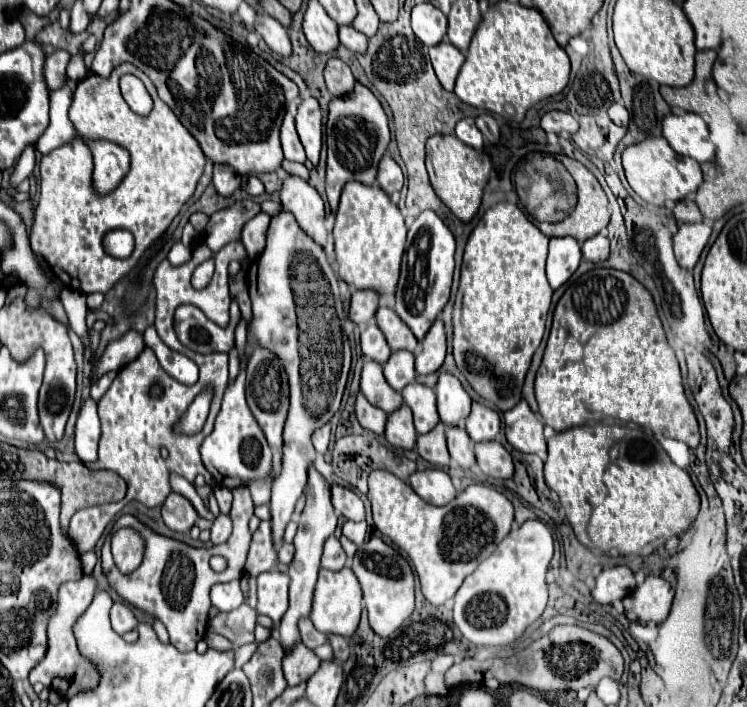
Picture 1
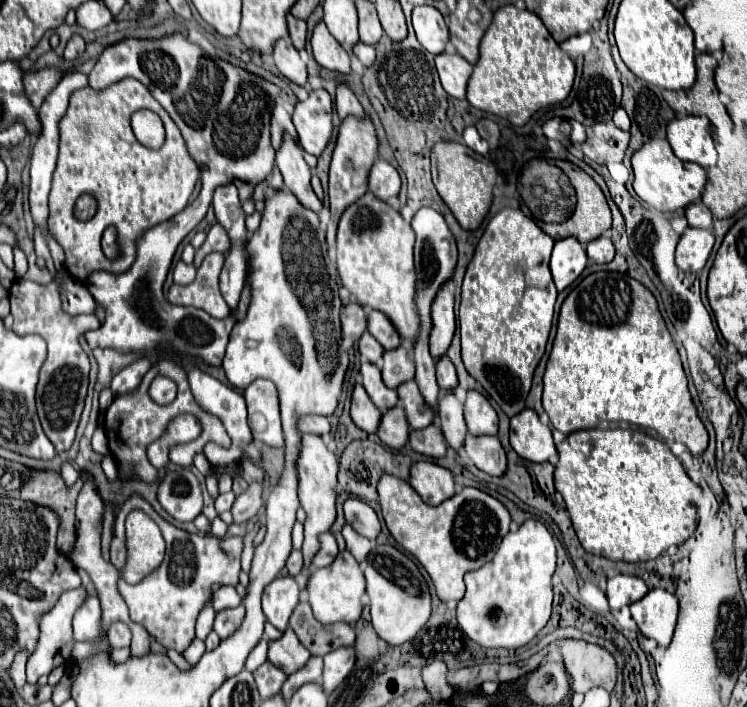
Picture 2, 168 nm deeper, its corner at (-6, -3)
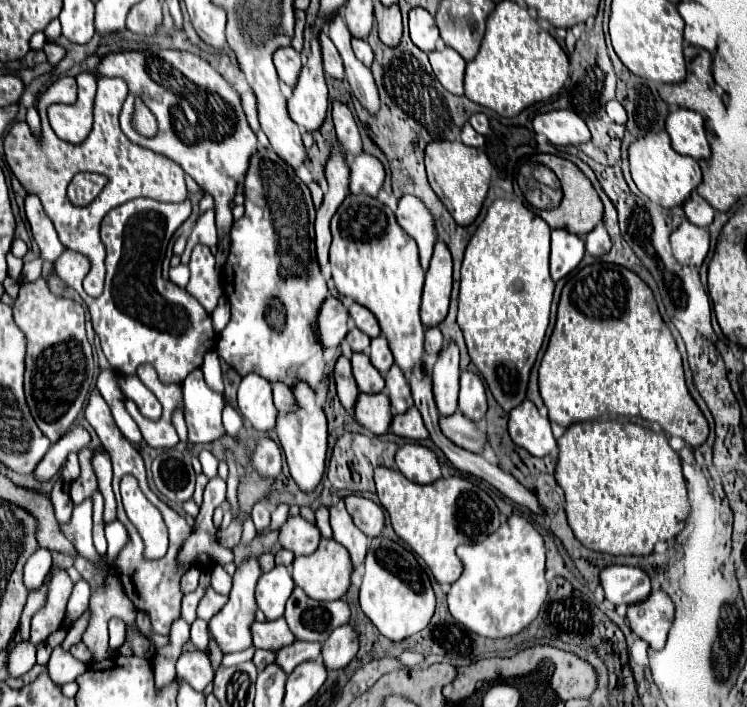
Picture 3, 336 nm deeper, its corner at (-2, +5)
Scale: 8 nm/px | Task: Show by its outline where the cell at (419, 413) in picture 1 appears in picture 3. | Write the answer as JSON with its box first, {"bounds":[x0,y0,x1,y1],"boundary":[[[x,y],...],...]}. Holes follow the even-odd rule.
{"bounds":[385,364,413,414],"boundary":[[[393,364],[389,368],[389,372],[385,374],[385,392],[391,400],[391,408],[393,412],[401,414],[407,412],[407,408],[413,406],[413,398],[411,398],[411,388],[409,382],[405,380],[403,372]]]}

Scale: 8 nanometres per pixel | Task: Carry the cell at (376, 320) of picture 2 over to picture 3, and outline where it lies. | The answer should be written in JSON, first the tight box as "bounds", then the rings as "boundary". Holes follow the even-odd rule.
{"bounds":[347,304,381,338],"boundary":[[[349,304],[347,310],[349,310],[349,316],[351,316],[353,324],[355,324],[359,330],[363,330],[369,338],[375,338],[375,336],[381,334],[375,316],[373,316],[367,308],[363,308],[361,304]]]}

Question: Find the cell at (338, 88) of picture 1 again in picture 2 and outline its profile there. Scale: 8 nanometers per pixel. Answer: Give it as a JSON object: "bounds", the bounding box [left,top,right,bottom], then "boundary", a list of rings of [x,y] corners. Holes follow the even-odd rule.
{"bounds":[335,82,365,118],"boundary":[[[343,82],[337,86],[335,108],[337,108],[339,118],[345,118],[345,116],[349,116],[349,114],[353,114],[353,116],[363,116],[363,112],[365,112],[363,106],[361,106],[361,102],[357,100],[355,92],[353,92],[347,84],[343,84]]]}

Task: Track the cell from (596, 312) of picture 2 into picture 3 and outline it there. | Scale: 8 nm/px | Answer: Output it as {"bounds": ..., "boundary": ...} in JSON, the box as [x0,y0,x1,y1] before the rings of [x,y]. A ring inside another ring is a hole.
{"bounds":[539,262,709,448],"boundary":[[[595,262],[577,270],[565,282],[557,324],[539,366],[539,390],[549,410],[549,420],[563,428],[615,412],[659,422],[667,434],[683,438],[693,448],[701,446],[709,434],[707,420],[685,386],[681,354],[657,310],[651,288],[635,272],[617,264]]]}

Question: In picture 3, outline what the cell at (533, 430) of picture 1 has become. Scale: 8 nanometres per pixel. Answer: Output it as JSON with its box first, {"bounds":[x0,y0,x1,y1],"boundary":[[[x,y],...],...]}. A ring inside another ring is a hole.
{"bounds":[509,400,557,456],"boundary":[[[525,400],[511,410],[509,434],[515,444],[533,456],[557,456],[557,442],[551,432],[551,422],[537,412],[531,400]]]}

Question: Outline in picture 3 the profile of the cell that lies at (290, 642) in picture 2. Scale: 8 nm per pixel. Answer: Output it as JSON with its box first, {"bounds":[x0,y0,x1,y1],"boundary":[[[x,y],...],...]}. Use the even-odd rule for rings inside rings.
{"bounds":[251,618,295,652],"boundary":[[[279,618],[273,622],[253,622],[251,624],[251,636],[253,636],[255,648],[267,648],[273,652],[295,642],[295,636],[289,630],[285,618]]]}

